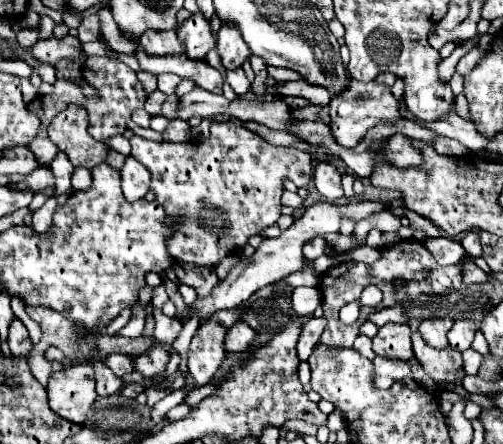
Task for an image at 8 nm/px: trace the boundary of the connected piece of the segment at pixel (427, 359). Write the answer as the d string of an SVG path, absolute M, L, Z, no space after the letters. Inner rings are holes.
M412 333L412 347L414 357L420 361L424 371L436 381L436 383L460 383L462 373L462 355L454 349L428 349L424 345L424 339L420 333Z

